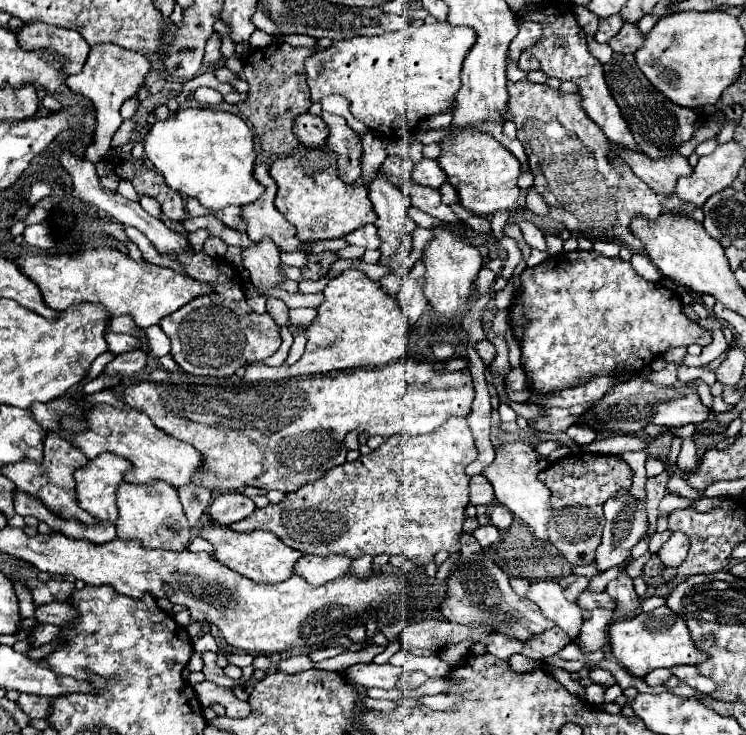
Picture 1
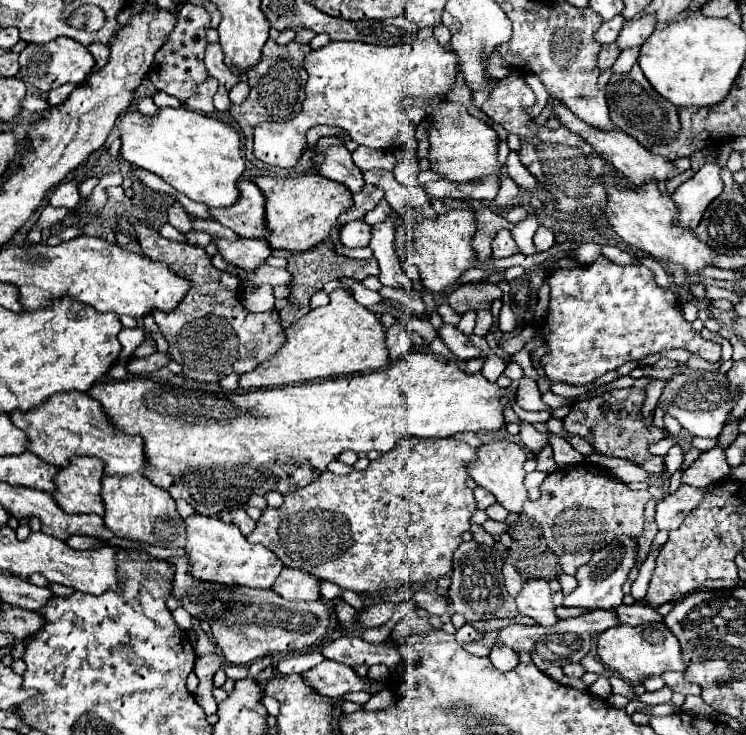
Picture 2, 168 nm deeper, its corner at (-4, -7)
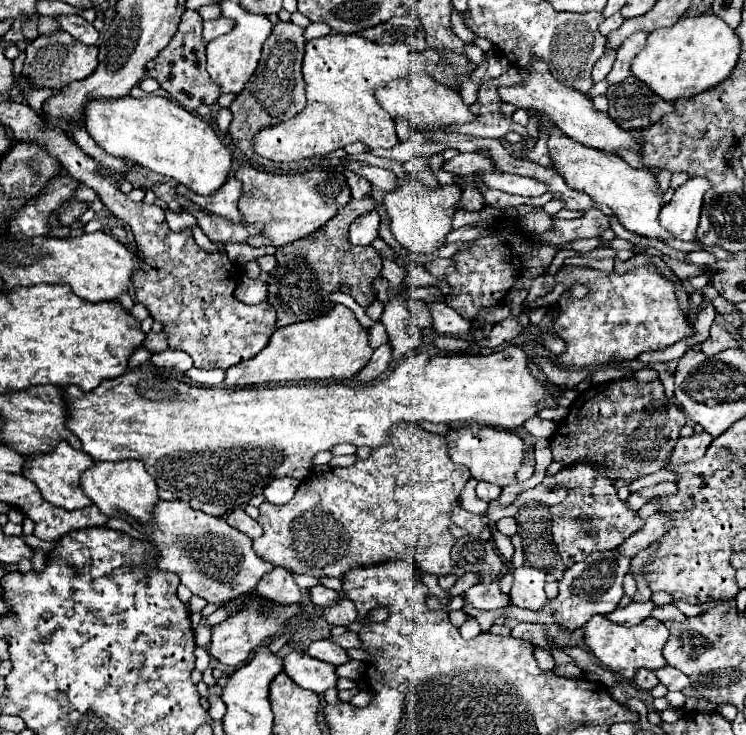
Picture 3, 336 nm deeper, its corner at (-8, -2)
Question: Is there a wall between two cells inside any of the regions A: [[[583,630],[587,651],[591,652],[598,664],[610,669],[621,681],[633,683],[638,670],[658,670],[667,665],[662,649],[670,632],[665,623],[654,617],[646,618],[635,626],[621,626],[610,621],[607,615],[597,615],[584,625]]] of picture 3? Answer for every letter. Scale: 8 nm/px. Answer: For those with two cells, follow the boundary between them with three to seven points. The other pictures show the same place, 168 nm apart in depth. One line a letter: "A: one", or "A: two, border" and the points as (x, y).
A: one

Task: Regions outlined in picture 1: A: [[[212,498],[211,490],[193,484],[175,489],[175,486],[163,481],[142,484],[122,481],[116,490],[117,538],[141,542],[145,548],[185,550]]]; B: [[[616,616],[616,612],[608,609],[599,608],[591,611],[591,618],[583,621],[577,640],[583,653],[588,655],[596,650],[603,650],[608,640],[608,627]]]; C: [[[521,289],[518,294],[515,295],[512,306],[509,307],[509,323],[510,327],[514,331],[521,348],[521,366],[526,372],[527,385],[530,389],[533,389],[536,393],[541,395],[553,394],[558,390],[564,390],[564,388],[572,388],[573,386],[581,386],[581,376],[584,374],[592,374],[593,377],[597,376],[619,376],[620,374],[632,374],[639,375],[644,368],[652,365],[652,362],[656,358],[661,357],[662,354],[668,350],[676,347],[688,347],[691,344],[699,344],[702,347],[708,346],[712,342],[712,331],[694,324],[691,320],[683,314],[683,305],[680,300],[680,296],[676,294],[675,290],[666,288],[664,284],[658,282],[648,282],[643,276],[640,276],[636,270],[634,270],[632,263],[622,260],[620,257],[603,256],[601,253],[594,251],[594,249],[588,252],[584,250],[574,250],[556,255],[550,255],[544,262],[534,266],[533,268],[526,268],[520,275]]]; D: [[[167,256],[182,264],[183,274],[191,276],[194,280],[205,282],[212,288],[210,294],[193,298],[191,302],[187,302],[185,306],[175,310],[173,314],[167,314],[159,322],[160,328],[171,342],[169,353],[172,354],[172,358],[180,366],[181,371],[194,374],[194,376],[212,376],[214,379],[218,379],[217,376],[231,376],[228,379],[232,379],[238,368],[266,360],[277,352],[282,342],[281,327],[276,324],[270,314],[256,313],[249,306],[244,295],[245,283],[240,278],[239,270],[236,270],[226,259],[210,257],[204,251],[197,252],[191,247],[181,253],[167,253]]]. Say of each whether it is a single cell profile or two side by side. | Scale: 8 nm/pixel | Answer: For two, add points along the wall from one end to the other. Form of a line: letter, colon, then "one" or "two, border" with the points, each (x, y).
A: two, border (177, 489), (177, 498), (181, 503), (183, 514), (187, 523), (194, 530)
B: one
C: one
D: one

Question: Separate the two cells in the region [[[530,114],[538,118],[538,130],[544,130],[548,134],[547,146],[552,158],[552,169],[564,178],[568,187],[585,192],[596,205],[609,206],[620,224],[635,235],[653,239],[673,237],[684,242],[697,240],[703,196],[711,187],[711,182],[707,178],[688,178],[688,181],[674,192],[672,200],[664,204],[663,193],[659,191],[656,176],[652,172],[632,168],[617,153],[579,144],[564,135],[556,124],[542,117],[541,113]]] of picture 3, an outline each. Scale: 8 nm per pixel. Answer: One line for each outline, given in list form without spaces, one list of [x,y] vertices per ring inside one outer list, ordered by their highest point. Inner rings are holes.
[[[541,113],[530,114],[538,118],[538,130],[544,130],[548,134],[547,146],[552,158],[552,169],[564,178],[568,187],[585,192],[596,205],[609,206],[620,224],[635,235],[653,239],[672,238],[659,222],[659,214],[664,205],[663,193],[659,191],[656,176],[652,172],[632,168],[617,153],[604,152],[579,144],[564,135],[556,124],[542,117]]]
[[[688,178],[674,192],[672,200],[661,208],[659,222],[675,240],[697,240],[703,196],[710,187],[711,182],[707,178]]]

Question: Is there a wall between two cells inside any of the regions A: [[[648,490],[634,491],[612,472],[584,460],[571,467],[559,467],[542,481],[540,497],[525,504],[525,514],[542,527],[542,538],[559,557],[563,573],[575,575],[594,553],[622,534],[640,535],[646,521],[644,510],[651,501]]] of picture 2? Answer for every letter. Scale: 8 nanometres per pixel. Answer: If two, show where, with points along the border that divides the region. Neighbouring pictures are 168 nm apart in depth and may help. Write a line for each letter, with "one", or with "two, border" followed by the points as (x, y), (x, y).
A: one

